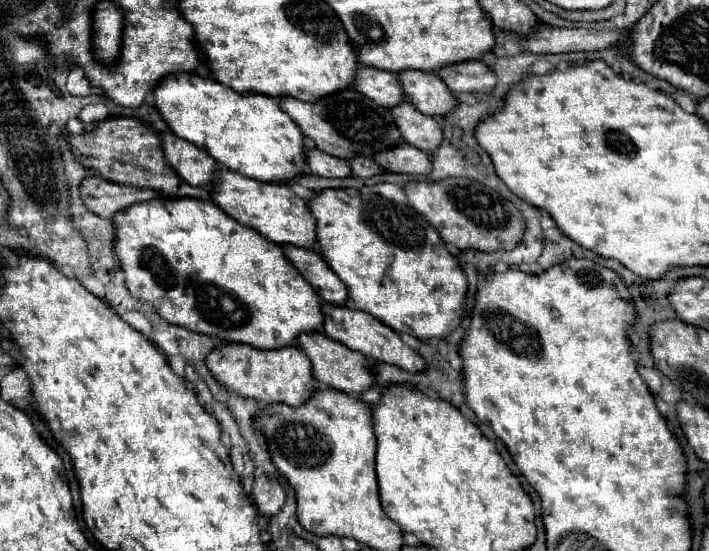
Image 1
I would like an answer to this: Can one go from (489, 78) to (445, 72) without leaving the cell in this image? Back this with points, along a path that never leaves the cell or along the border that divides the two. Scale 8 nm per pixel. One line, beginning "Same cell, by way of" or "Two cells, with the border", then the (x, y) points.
Same cell, by way of (451, 80)

